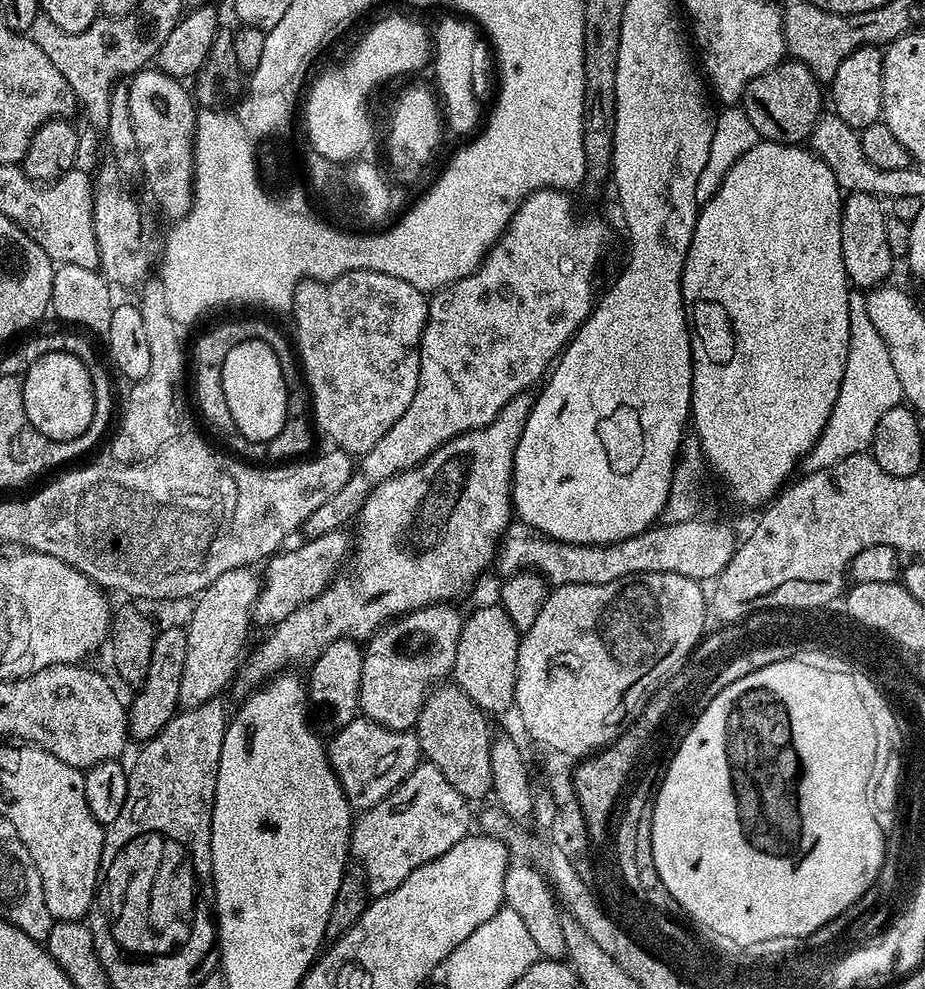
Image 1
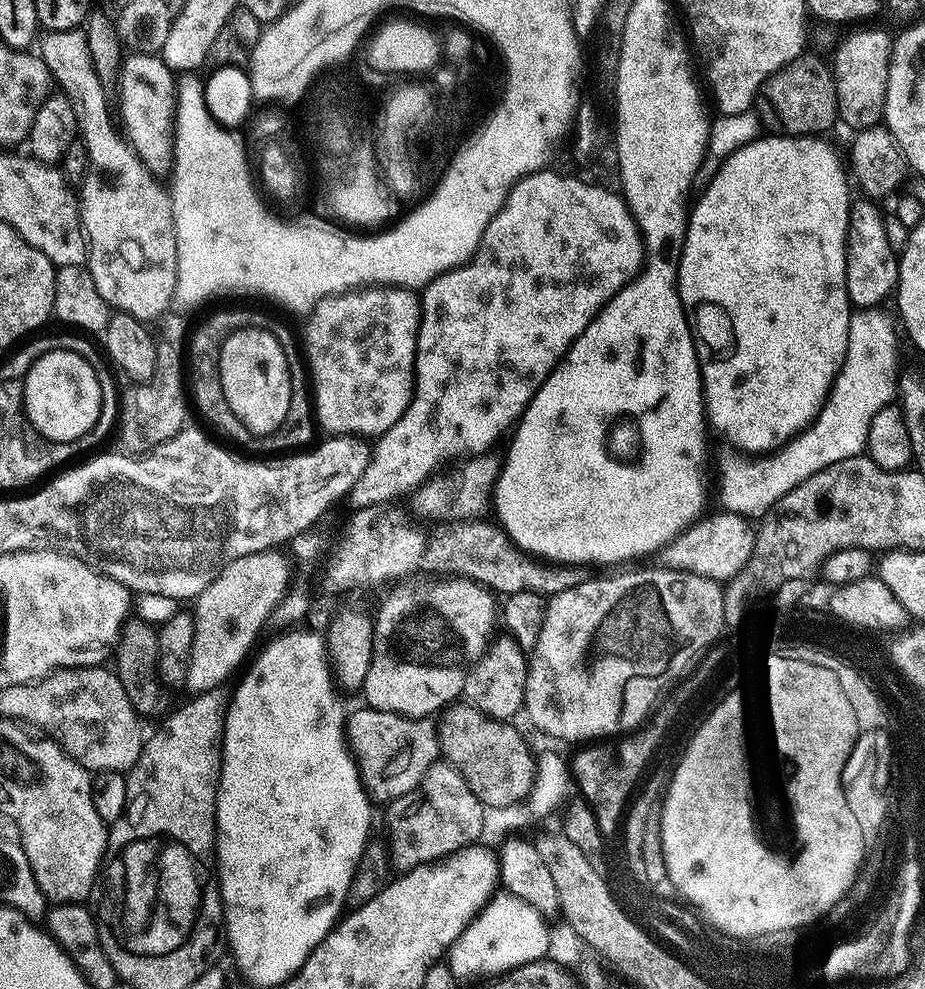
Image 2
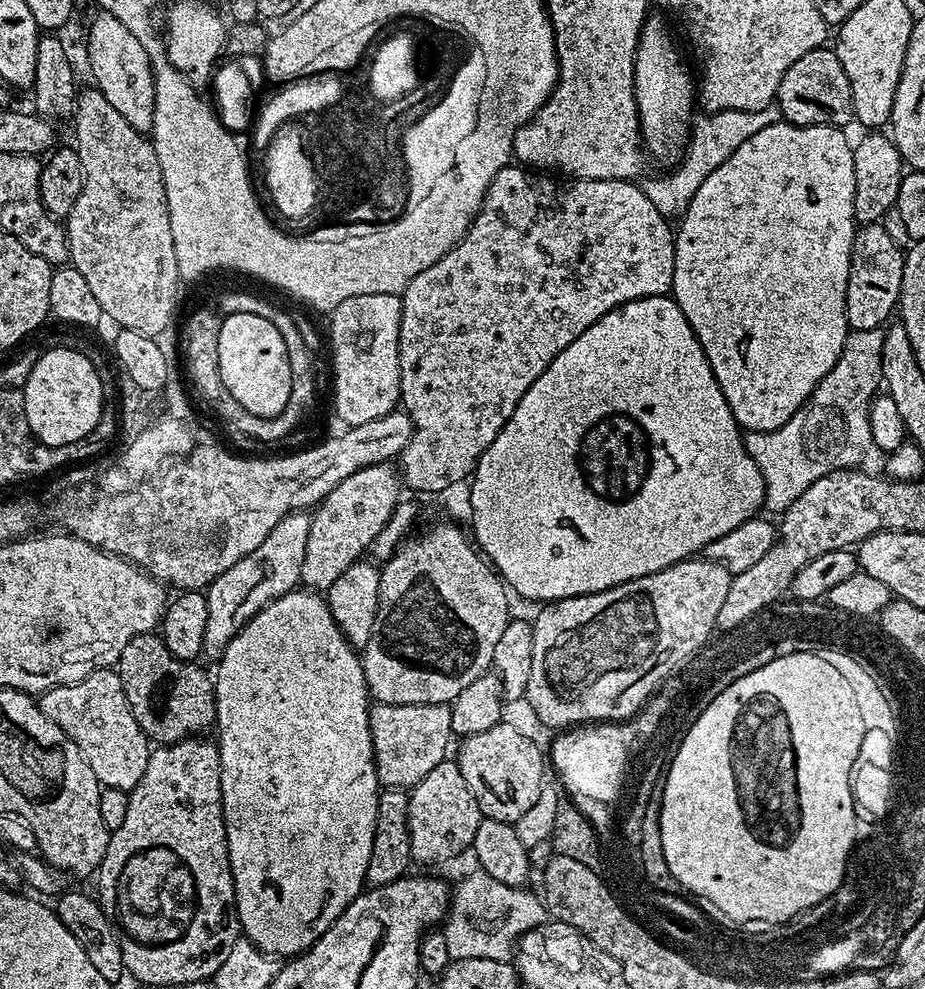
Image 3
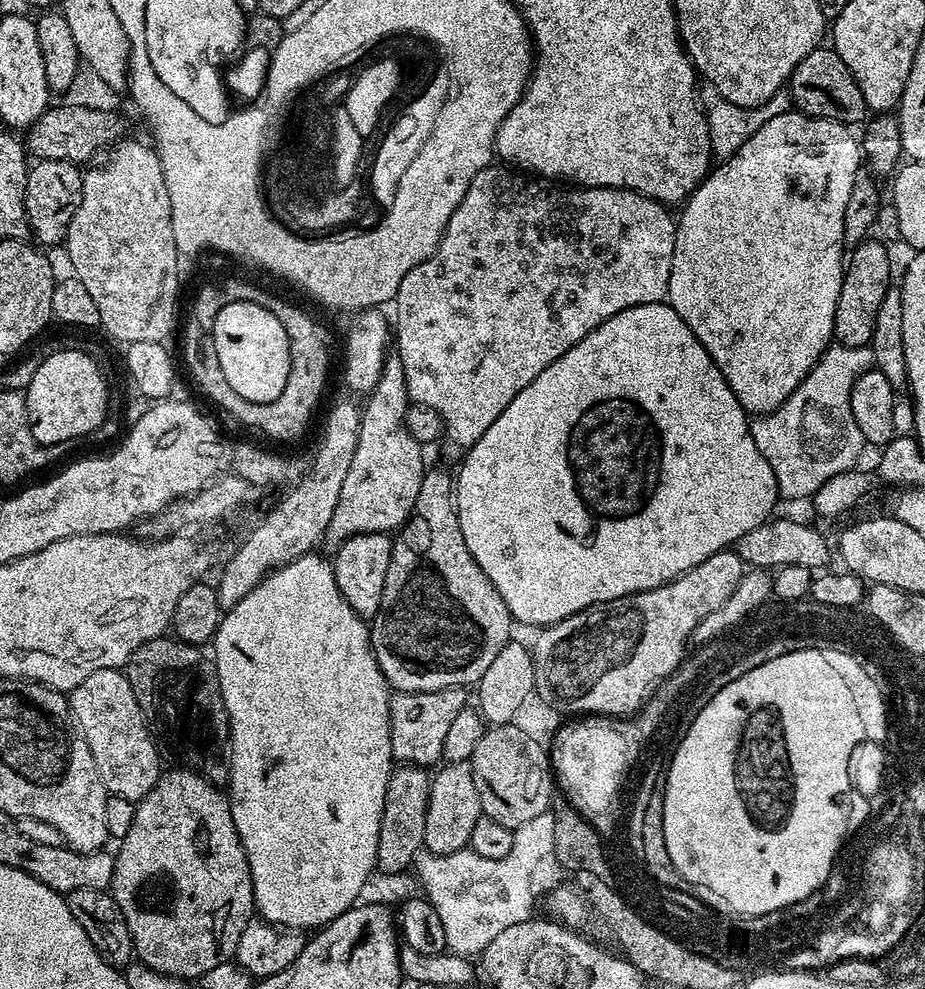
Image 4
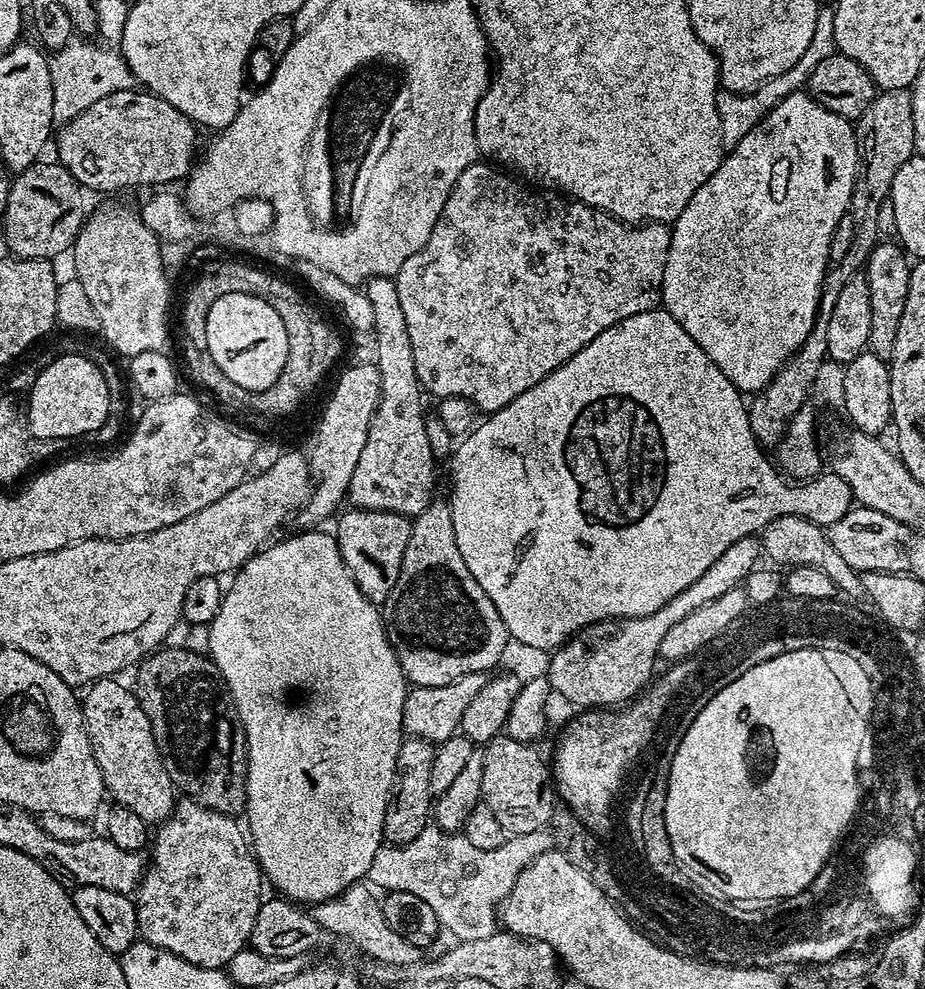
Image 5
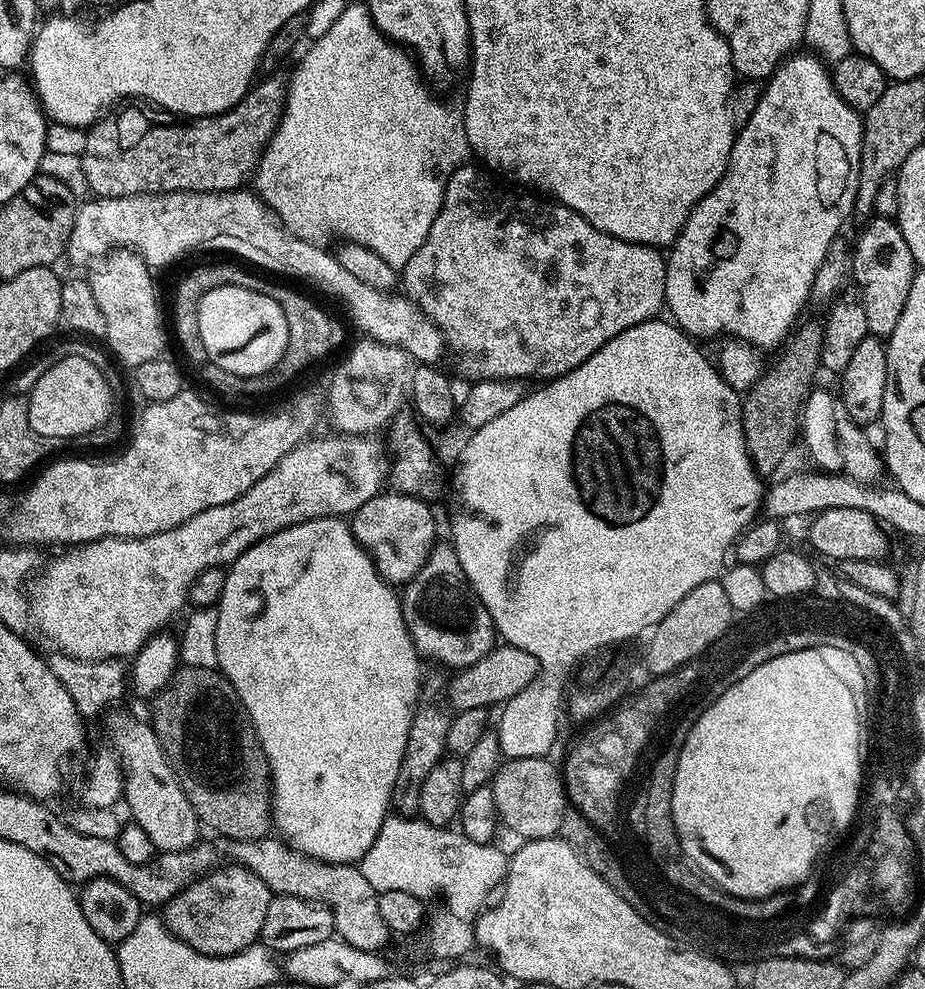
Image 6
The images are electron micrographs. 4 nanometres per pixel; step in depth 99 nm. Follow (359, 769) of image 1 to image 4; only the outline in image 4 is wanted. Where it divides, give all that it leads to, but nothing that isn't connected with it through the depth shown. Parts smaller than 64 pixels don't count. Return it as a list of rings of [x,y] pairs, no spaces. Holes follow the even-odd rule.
[[[447,688],[433,692],[396,692],[390,699],[390,746],[393,761],[421,766],[432,766],[436,759],[439,761],[444,754],[442,745],[446,742],[446,734],[454,723],[454,718],[458,718],[469,700],[469,693],[463,688]]]

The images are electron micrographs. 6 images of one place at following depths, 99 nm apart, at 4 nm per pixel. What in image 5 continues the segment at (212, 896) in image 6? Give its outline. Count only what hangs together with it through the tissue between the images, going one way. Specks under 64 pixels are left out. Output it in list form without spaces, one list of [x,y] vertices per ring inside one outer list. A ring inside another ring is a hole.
[[[184,798],[173,808],[172,815],[155,829],[150,840],[150,863],[147,872],[134,891],[136,927],[139,935],[146,942],[150,942],[162,950],[168,950],[170,954],[178,954],[178,958],[186,958],[186,962],[194,962],[194,966],[223,969],[227,969],[230,958],[234,958],[234,954],[238,954],[238,950],[249,947],[254,930],[254,918],[258,918],[258,910],[262,903],[262,897],[265,895],[263,892],[264,888],[266,889],[266,881],[245,829],[241,825],[239,828],[236,822],[238,822],[236,816],[215,812],[202,806],[196,800]],[[190,874],[194,880],[200,876],[202,884],[206,882],[210,886],[210,890],[216,888],[218,892],[214,892],[214,894],[226,894],[226,902],[224,902],[226,910],[220,912],[220,918],[224,916],[224,920],[210,916],[208,920],[200,920],[198,928],[196,928],[196,924],[192,924],[192,920],[190,920],[190,924],[188,924],[188,920],[184,922],[182,910],[178,910],[178,906],[182,904],[186,878],[190,878]]]

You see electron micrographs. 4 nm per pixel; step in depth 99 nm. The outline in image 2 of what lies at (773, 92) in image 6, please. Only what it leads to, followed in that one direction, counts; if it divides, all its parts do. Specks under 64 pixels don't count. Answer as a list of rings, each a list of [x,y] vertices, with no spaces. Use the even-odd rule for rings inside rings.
[[[775,134],[776,136],[761,135],[755,140],[751,140],[746,146],[742,146],[742,150],[738,150],[734,154],[730,154],[730,158],[726,158],[726,162],[716,171],[712,181],[702,189],[700,201],[691,205],[688,213],[688,229],[686,230],[686,238],[684,239],[684,249],[680,255],[680,267],[676,269],[676,289],[680,292],[680,301],[684,307],[684,313],[688,316],[688,322],[692,325],[692,337],[696,340],[696,357],[700,363],[700,377],[702,378],[702,386],[704,387],[704,410],[706,413],[707,423],[710,425],[711,431],[716,432],[720,436],[725,436],[730,443],[742,451],[748,452],[744,454],[767,454],[773,453],[776,449],[783,447],[791,438],[799,435],[806,427],[818,416],[824,404],[827,402],[828,393],[832,389],[837,374],[843,360],[846,358],[847,352],[847,334],[850,332],[850,318],[854,311],[854,305],[848,298],[846,290],[846,262],[848,261],[848,223],[850,222],[850,210],[854,193],[848,189],[848,176],[844,173],[844,164],[840,161],[840,156],[824,141],[820,136],[785,136],[783,134]]]

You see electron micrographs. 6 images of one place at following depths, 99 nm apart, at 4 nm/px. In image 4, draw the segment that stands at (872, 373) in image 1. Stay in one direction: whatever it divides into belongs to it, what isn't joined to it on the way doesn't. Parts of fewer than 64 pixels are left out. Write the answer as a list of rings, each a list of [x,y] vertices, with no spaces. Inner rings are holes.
[[[829,345],[810,374],[782,406],[750,422],[751,437],[774,471],[781,499],[809,499],[830,478],[857,467],[856,462],[866,450],[866,445],[862,430],[854,420],[850,394],[854,382],[862,373],[871,371],[873,366],[870,346]]]

